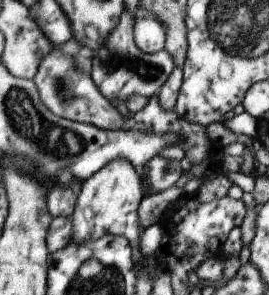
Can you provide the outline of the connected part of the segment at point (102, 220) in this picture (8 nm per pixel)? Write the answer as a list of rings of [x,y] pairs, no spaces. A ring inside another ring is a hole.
[[[124,158],[113,159],[82,183],[75,210],[71,215],[73,217],[73,239],[70,244],[80,245],[113,233],[124,236],[130,242],[132,259],[141,268],[139,243],[142,232],[137,209],[144,196],[143,183],[135,165]]]

